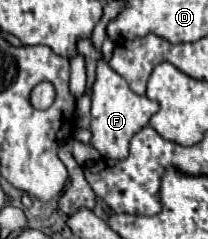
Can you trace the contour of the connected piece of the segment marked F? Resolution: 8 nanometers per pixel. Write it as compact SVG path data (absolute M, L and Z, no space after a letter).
M99 58L97 60L97 80L93 84L93 94L91 94L91 146L105 158L113 160L125 160L129 154L129 142L131 138L143 130L151 116L159 110L159 104L149 100L147 96L135 94L129 84L109 68L109 64Z

